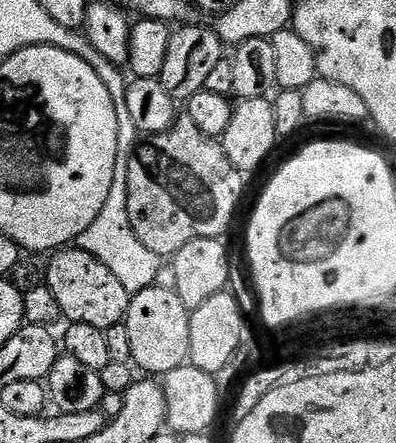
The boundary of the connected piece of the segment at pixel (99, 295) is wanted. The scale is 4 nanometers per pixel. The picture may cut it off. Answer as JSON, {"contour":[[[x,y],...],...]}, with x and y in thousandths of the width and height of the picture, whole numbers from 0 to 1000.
{"contour":[[[192,558],[146,564],[131,580],[136,582],[124,594],[114,641],[136,659],[157,713],[172,727],[215,729],[260,745],[313,727],[328,698],[333,664],[326,664],[273,603],[225,569]]]}

